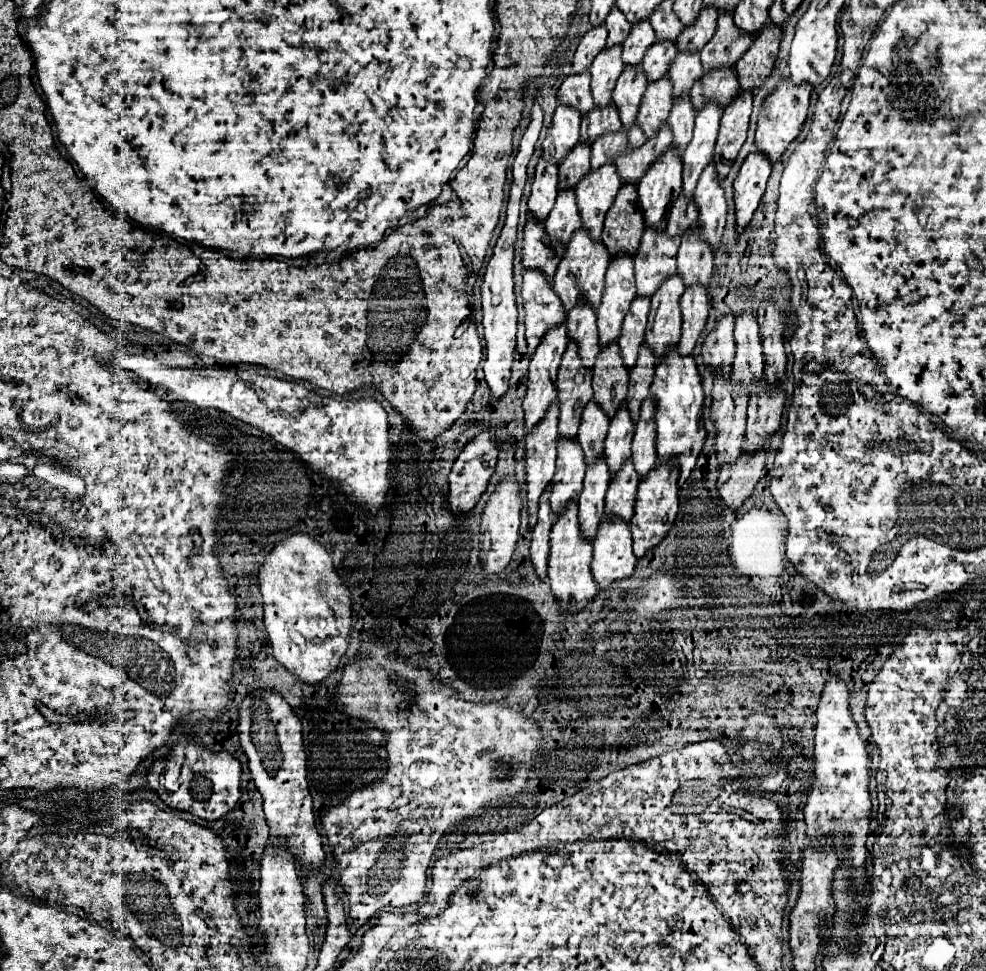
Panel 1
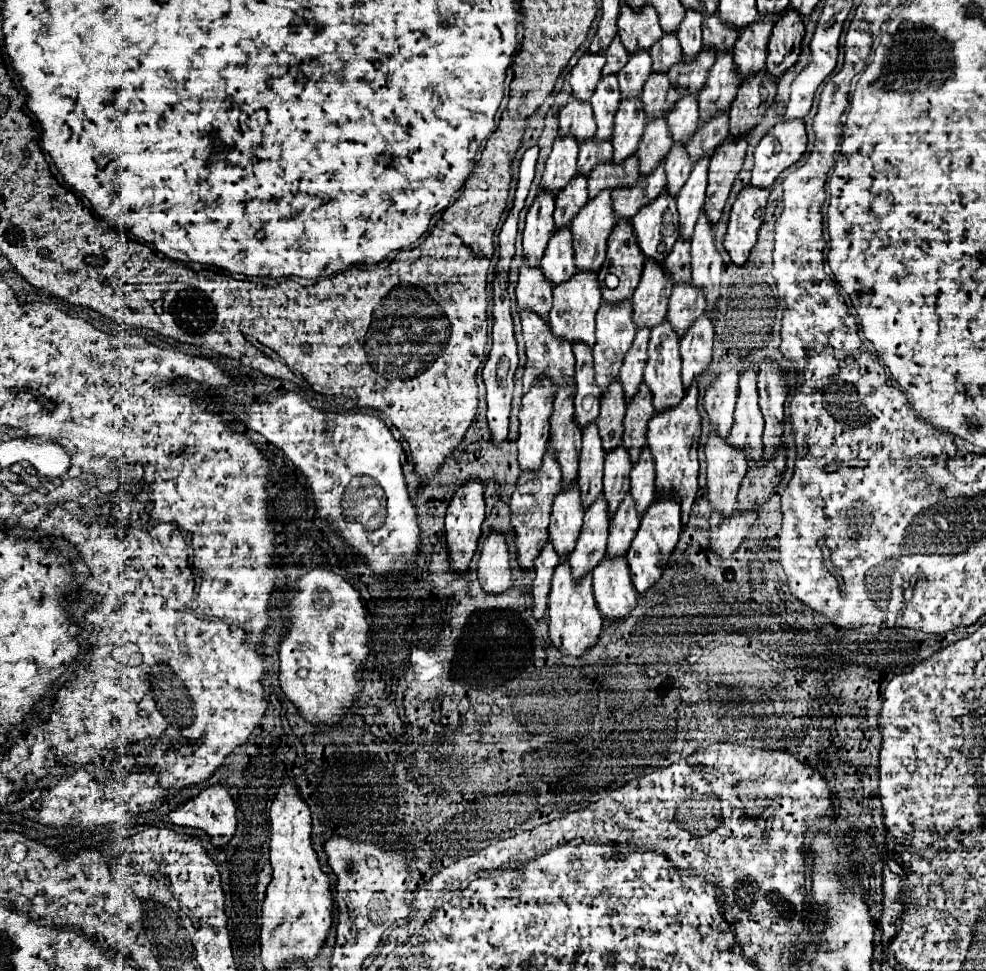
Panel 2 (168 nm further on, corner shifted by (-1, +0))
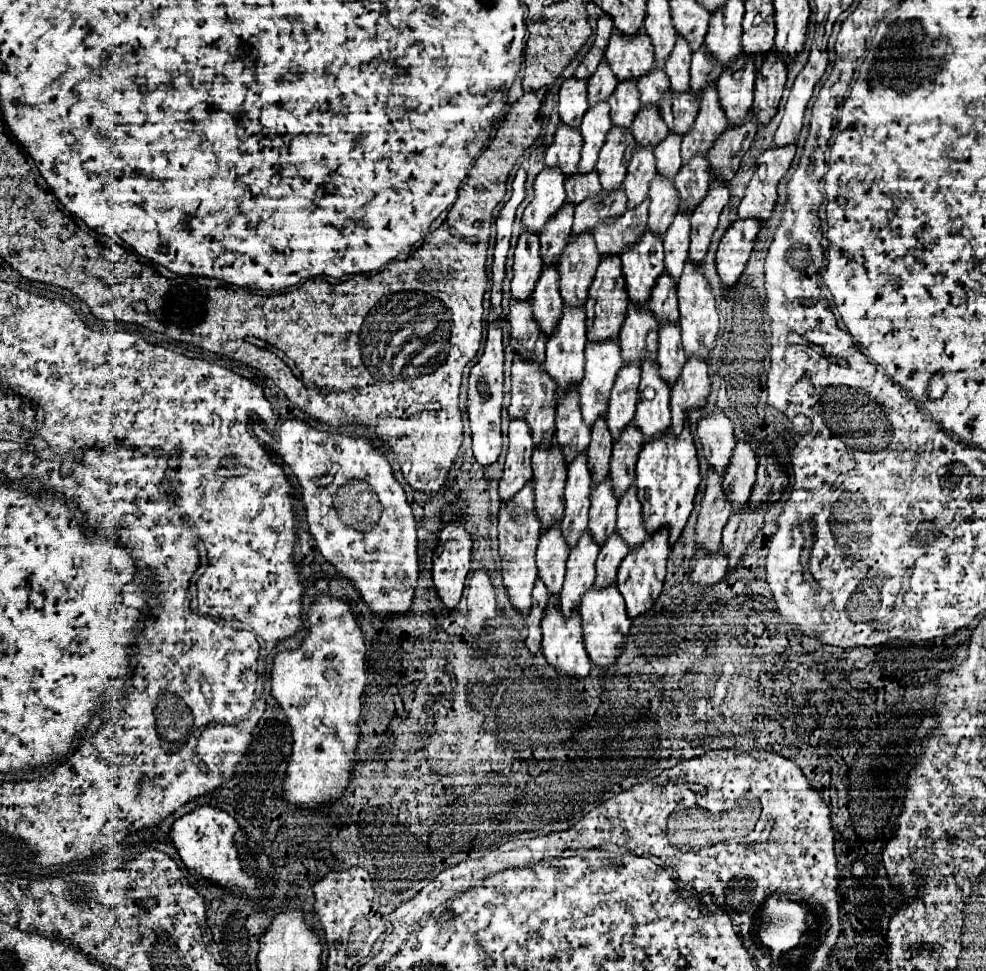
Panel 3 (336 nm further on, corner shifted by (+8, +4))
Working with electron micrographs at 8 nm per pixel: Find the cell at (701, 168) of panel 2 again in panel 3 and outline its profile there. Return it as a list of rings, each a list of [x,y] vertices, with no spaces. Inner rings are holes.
[[[677,212],[671,228],[663,238],[665,272],[673,278],[673,282],[679,282],[681,270],[689,258],[689,230],[691,230],[689,216],[683,212]]]

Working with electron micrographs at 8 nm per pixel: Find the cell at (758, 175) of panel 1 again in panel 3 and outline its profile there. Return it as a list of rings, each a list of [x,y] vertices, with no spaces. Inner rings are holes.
[[[735,222],[727,228],[719,250],[717,250],[717,274],[721,282],[725,284],[725,290],[731,290],[739,276],[743,274],[747,260],[751,256],[751,250],[757,240],[759,222]]]

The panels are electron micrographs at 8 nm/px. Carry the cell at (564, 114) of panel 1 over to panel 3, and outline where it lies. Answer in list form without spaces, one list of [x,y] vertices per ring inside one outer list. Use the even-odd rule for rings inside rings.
[[[543,170],[535,178],[535,198],[525,208],[523,214],[523,226],[531,234],[541,234],[543,226],[557,214],[557,210],[565,202],[565,188],[563,188],[565,176],[561,170]]]

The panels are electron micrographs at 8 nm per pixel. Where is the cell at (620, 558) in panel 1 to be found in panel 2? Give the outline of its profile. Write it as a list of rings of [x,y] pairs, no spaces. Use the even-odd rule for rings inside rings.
[[[604,556],[594,568],[594,598],[604,618],[616,620],[628,616],[636,606],[636,588],[630,580],[626,556]]]

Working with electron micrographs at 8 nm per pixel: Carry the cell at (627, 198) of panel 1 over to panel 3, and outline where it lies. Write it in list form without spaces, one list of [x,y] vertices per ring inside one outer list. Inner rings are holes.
[[[609,256],[601,258],[601,264],[597,268],[595,280],[589,290],[589,298],[585,304],[585,324],[587,324],[587,342],[603,342],[603,340],[615,340],[621,332],[621,324],[627,316],[627,306],[629,298],[625,292],[625,278],[621,270],[621,258],[619,256]]]

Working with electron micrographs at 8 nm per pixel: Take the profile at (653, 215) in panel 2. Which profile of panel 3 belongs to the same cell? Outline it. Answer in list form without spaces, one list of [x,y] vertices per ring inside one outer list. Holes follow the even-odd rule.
[[[645,232],[641,240],[621,254],[625,290],[631,302],[645,306],[651,298],[651,290],[657,278],[663,274],[663,246],[661,238],[651,232]]]

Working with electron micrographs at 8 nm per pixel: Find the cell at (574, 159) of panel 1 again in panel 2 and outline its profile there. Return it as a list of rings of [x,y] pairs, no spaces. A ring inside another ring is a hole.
[[[578,172],[566,188],[562,188],[556,194],[556,210],[554,210],[554,222],[556,226],[568,226],[572,216],[586,204],[588,198],[588,178]]]

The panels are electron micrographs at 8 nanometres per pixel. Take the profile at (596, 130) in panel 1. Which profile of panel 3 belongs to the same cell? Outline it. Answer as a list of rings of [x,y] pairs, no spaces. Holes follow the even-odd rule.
[[[597,172],[593,174],[575,174],[573,178],[565,178],[565,190],[567,190],[567,204],[581,204],[587,198],[601,196],[601,184],[597,178]]]

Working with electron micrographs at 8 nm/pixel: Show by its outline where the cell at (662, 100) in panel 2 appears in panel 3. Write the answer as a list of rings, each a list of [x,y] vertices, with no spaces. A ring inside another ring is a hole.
[[[643,106],[641,114],[637,114],[637,118],[633,120],[633,126],[631,126],[631,134],[637,142],[637,146],[657,146],[665,140],[667,132],[669,130],[667,130],[659,110],[651,108],[651,106]]]

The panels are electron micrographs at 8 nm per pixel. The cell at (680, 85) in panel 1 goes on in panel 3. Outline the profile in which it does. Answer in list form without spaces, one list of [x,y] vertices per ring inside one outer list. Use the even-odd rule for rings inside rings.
[[[669,134],[669,136],[655,148],[657,174],[665,176],[667,180],[673,180],[673,178],[677,176],[677,170],[681,168],[679,146],[681,146],[681,136]]]

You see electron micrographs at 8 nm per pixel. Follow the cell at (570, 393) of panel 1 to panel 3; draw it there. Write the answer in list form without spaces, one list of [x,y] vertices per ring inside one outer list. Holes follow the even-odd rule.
[[[555,446],[533,452],[533,492],[535,514],[541,520],[541,534],[563,518],[563,488],[567,466],[561,462],[561,450]]]

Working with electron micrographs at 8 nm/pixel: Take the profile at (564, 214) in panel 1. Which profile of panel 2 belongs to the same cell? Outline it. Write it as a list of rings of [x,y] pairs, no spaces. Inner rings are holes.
[[[570,226],[554,230],[554,234],[548,240],[546,252],[542,256],[542,272],[546,278],[552,278],[554,284],[570,278],[574,274],[574,246],[572,246],[572,230]]]

